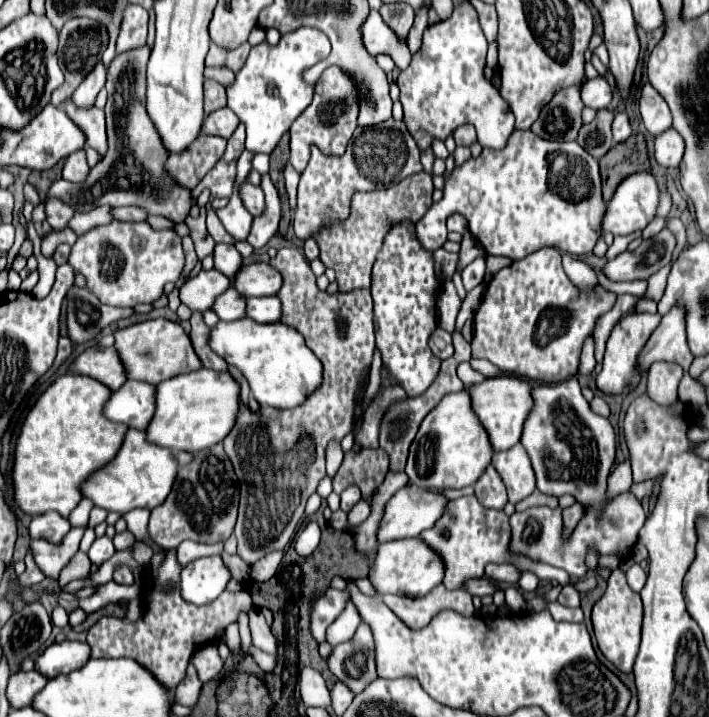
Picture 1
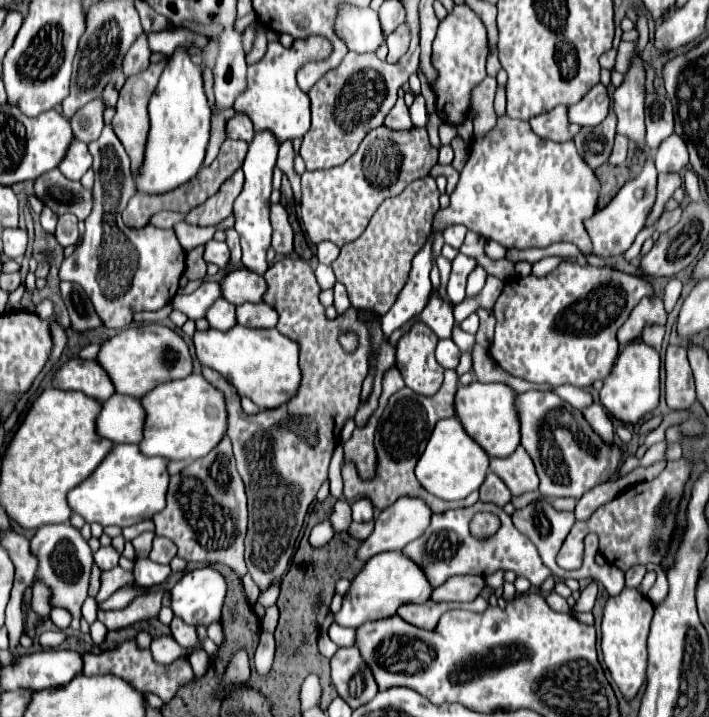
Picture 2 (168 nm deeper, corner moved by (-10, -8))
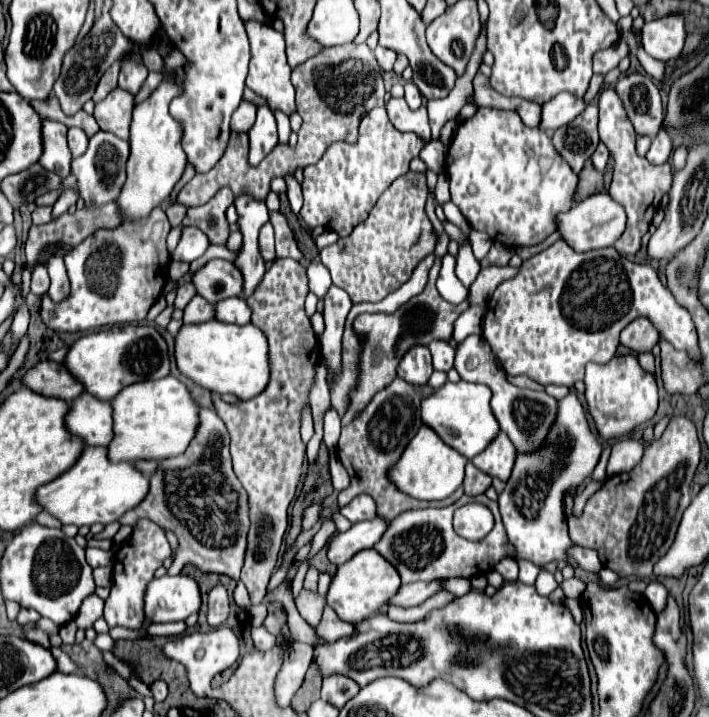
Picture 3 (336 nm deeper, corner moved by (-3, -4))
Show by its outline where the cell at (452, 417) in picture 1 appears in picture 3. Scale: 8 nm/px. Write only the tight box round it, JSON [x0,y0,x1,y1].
[391,426,469,500]

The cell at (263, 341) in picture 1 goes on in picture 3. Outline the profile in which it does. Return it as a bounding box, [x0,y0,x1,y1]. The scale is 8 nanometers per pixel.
[175,320,271,400]

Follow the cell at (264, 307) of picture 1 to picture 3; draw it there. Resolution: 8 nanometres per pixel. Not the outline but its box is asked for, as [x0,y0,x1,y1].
[215,298,251,324]

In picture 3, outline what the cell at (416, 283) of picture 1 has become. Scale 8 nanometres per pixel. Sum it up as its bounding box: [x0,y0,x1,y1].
[397,346,433,384]

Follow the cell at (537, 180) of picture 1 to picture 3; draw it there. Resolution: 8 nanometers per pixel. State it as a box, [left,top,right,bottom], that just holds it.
[445,108,579,248]

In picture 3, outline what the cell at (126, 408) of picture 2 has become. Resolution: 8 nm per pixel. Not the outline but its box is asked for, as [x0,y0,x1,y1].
[65,392,115,446]

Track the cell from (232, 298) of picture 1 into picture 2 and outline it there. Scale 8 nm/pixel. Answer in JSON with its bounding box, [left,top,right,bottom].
[206,298,236,330]

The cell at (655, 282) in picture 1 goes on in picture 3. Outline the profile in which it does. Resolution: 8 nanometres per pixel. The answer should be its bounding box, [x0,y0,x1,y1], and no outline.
[621,318,657,354]

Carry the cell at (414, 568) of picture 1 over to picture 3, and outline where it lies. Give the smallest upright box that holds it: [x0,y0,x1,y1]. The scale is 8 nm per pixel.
[327,548,401,624]

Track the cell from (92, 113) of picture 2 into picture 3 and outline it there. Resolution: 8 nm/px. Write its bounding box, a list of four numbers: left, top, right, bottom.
[67,128,87,158]

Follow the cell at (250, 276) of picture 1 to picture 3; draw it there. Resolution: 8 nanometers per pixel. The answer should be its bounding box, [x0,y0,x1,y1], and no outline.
[193,260,243,304]

